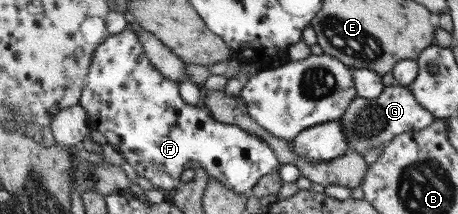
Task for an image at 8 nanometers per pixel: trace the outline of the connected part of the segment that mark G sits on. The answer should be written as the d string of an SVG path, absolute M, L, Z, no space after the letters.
M392 84L385 87L376 99L362 99L356 96L348 104L347 111L338 120L343 125L349 150L363 155L372 147L386 144L392 140L394 135L427 128L434 121L434 118L416 103L416 99L407 87Z

